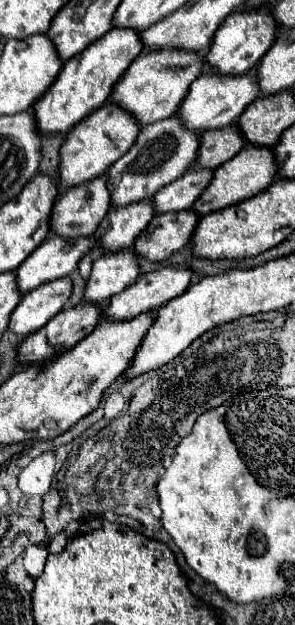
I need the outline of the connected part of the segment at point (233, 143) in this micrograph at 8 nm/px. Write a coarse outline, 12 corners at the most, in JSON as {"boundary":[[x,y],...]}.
{"boundary":[[236,125],[206,131],[194,167],[218,169],[244,147]]}

